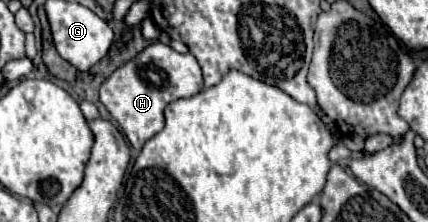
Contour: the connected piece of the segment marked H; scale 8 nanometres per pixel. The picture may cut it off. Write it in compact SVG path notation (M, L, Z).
M154 41L102 83L100 101L110 111L120 131L124 131L130 145L140 151L142 145L164 127L166 105L176 99L198 95L202 89L202 71L196 57L192 53L176 53L172 47Z

